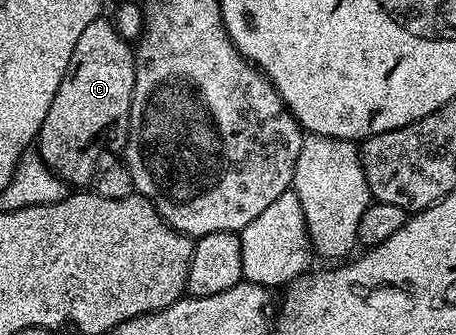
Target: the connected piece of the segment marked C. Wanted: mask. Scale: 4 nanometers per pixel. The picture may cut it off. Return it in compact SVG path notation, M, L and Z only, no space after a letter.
M98 17L95 21L91 21L91 25L83 29L79 41L75 41L71 65L67 65L67 73L63 81L59 81L55 101L51 101L51 109L47 109L47 117L35 140L36 154L66 185L81 189L92 184L102 162L101 154L109 150L120 152L125 142L129 140L129 118L131 101L135 93L136 68L134 48L130 40L124 39L118 33L112 18Z

